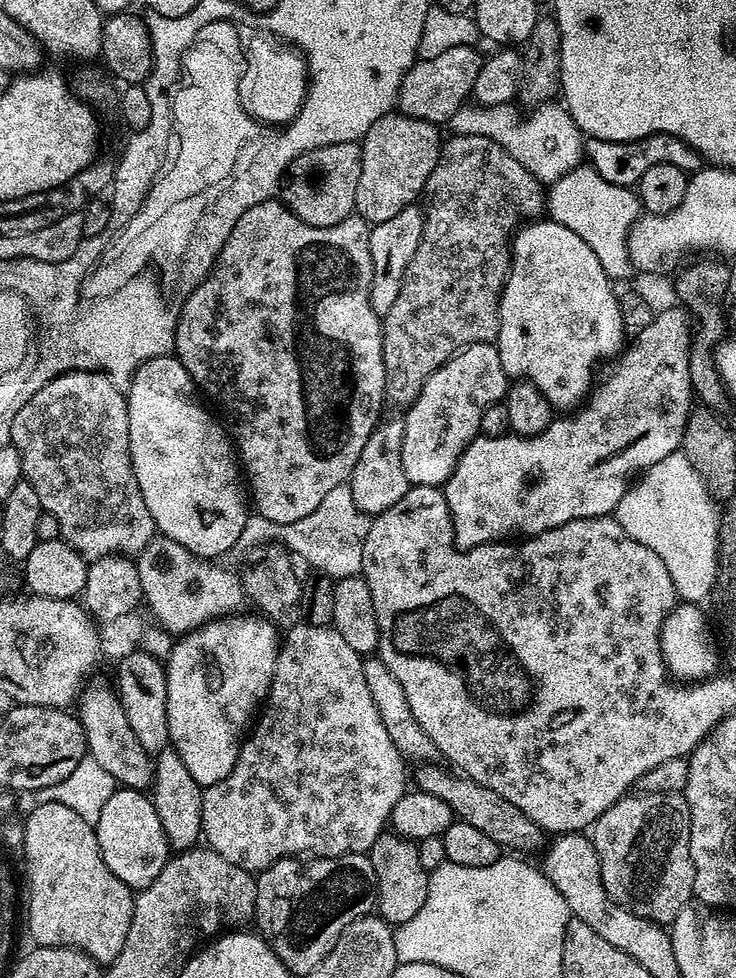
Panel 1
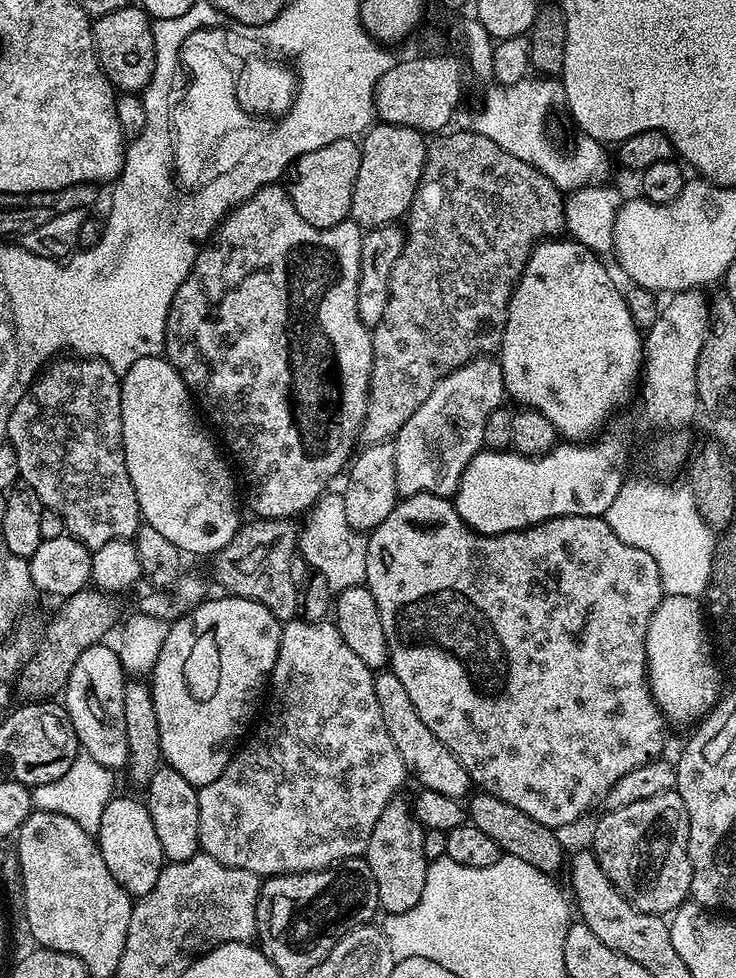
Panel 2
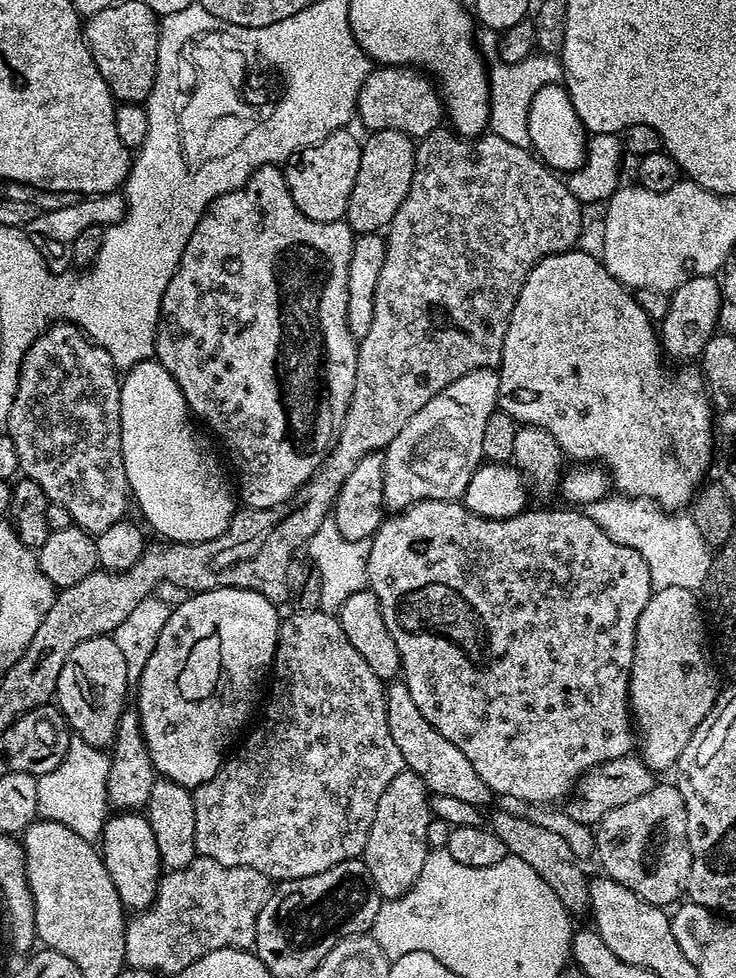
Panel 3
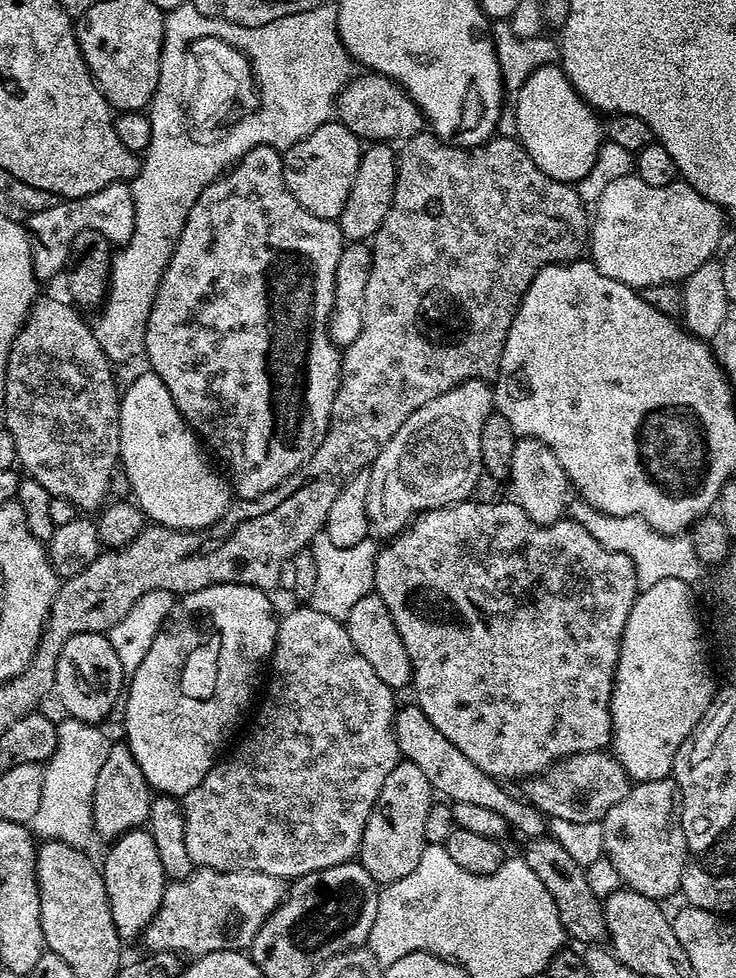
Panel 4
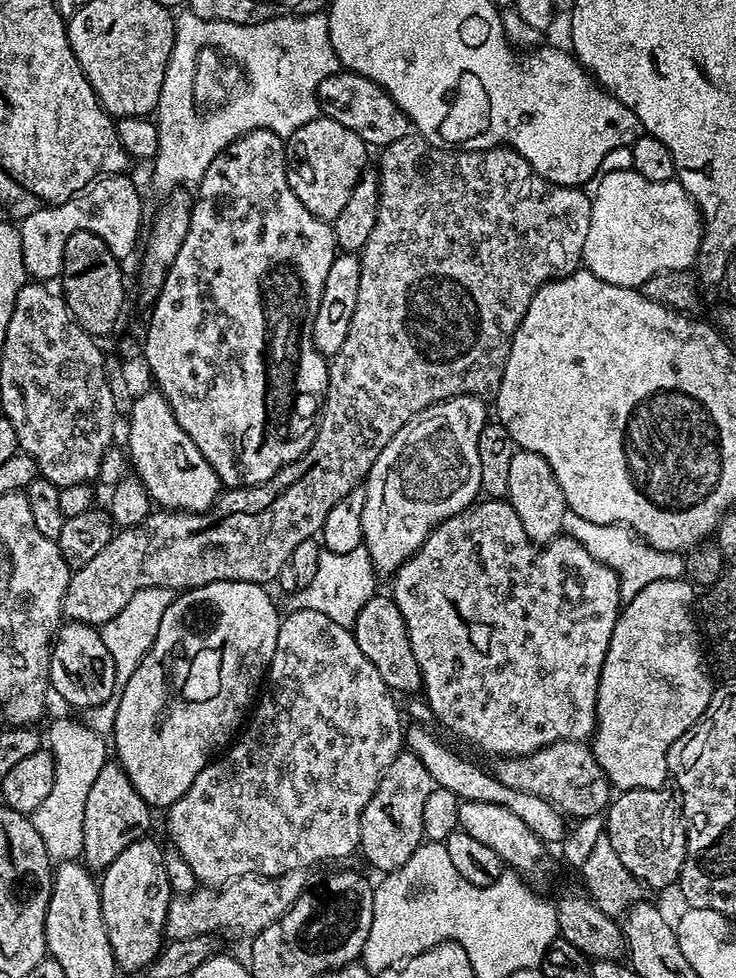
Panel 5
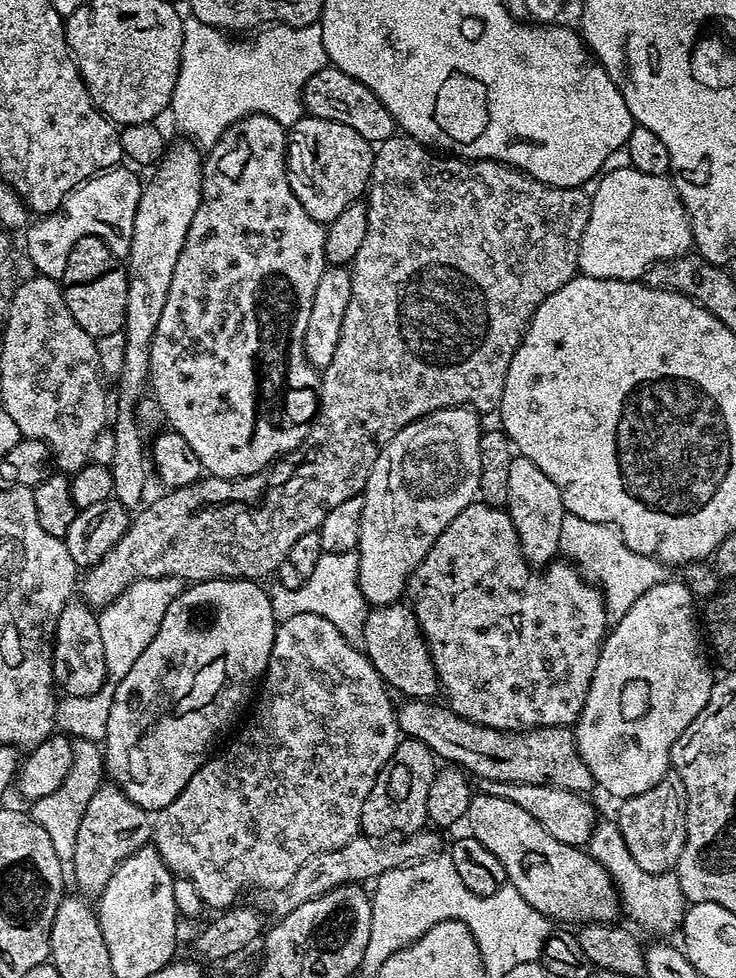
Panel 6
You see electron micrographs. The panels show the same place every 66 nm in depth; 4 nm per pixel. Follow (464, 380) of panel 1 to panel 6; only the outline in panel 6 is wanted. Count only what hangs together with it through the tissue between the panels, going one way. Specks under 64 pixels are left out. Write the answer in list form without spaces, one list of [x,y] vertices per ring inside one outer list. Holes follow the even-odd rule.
[[[443,408],[426,414],[410,426],[398,430],[394,438],[378,454],[374,470],[363,490],[362,526],[358,558],[358,586],[369,606],[381,608],[397,603],[405,595],[412,571],[426,558],[430,546],[438,542],[438,534],[477,499],[480,461],[481,417],[471,408]]]

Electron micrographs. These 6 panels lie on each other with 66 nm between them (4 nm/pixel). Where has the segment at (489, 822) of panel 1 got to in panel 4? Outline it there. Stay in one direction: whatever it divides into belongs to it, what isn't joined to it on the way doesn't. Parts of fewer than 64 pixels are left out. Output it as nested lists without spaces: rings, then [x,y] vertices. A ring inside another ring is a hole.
[[[545,834],[533,836],[522,852],[522,859],[538,878],[542,878],[542,886],[550,890],[550,898],[554,898],[554,906],[558,906],[558,918],[562,918],[562,926],[569,937],[577,940],[580,946],[596,946],[607,937],[608,931],[604,925],[604,905],[602,900],[590,890],[585,869],[570,858],[565,847]]]

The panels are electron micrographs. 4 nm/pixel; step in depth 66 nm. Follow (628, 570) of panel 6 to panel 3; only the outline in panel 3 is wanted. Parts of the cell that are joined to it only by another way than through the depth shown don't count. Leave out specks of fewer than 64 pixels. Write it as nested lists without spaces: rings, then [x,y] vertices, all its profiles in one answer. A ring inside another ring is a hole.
[[[605,498],[587,505],[586,514],[614,542],[638,550],[650,572],[653,589],[693,588],[700,584],[711,558],[706,542],[688,514],[665,514],[651,500],[643,498]]]

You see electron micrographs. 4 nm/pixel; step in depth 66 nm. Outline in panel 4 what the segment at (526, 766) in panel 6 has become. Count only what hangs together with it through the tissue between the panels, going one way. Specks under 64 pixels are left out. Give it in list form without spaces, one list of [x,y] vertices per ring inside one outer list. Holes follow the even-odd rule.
[[[607,751],[579,752],[565,760],[557,760],[544,772],[523,781],[523,799],[533,804],[545,817],[567,822],[601,822],[604,815],[626,798],[630,779],[615,756]]]

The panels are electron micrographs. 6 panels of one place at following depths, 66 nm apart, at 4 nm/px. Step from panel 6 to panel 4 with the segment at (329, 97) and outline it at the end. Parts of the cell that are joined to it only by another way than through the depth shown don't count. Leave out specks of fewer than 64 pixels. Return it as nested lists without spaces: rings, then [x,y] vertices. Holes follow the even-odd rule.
[[[377,72],[353,75],[336,100],[335,115],[339,123],[345,124],[364,142],[403,142],[426,128],[424,114],[419,106],[396,81],[380,76]]]

